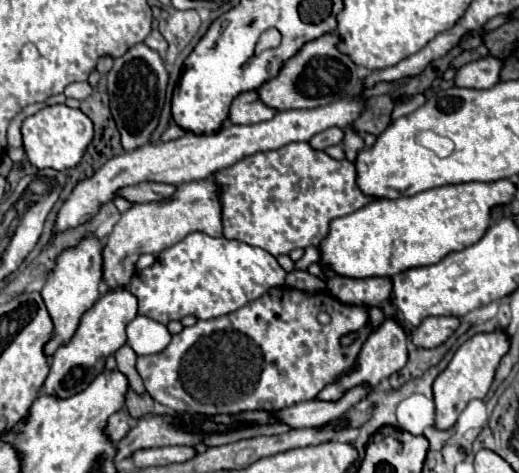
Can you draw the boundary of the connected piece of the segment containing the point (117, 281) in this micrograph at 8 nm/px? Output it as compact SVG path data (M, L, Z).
M214 178L178 184L172 200L162 202L146 202L146 204L132 204L114 226L106 240L104 248L104 282L110 288L126 288L130 278L136 274L134 262L140 254L158 254L190 232L204 232L208 236L222 234L222 202L220 202L220 186Z

